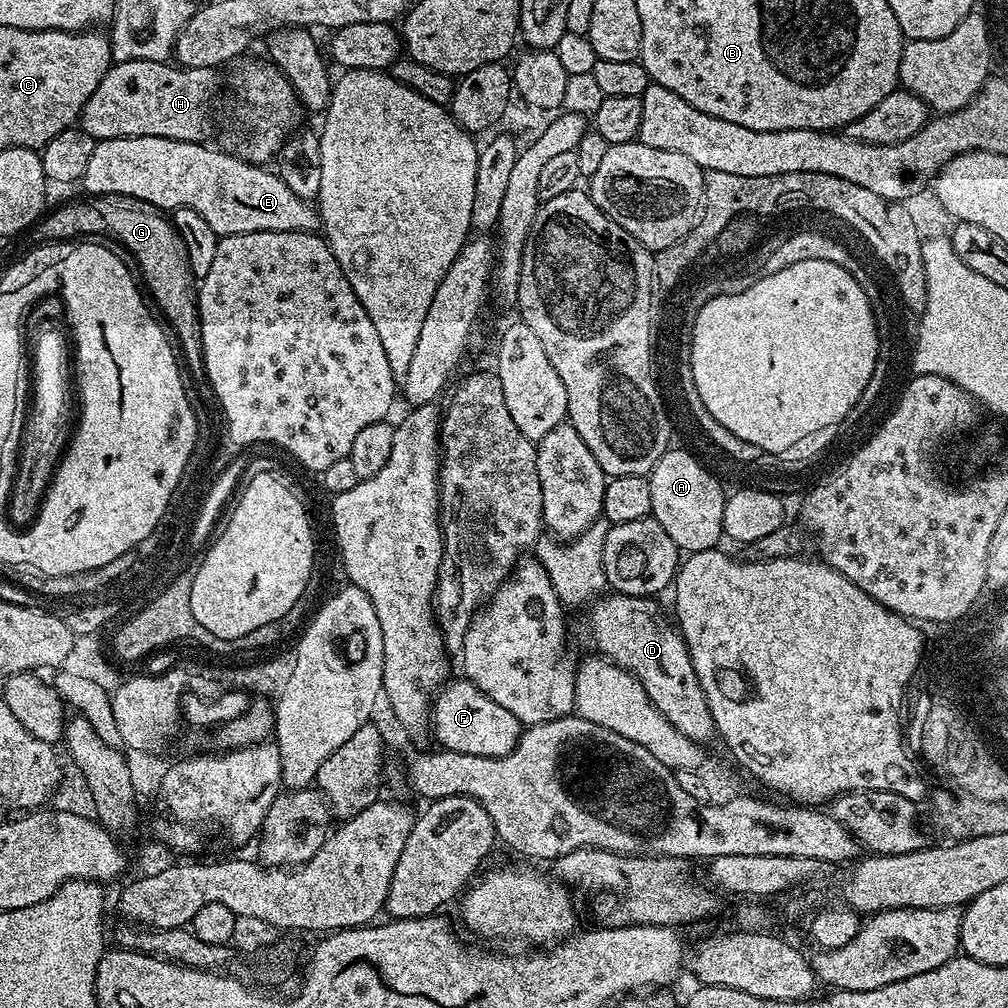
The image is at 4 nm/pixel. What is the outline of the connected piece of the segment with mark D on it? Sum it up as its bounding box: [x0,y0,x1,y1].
[592,595,717,745]

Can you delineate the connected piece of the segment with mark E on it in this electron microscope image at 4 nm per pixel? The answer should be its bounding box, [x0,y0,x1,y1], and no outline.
[82,136,321,237]

